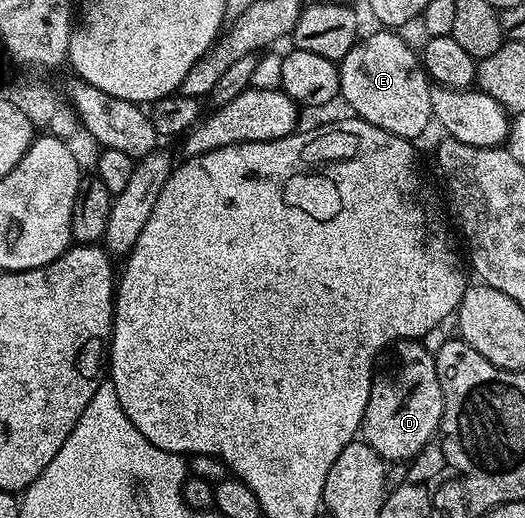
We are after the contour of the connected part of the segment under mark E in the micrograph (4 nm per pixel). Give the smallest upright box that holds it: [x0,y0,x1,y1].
[339,29,433,140]

